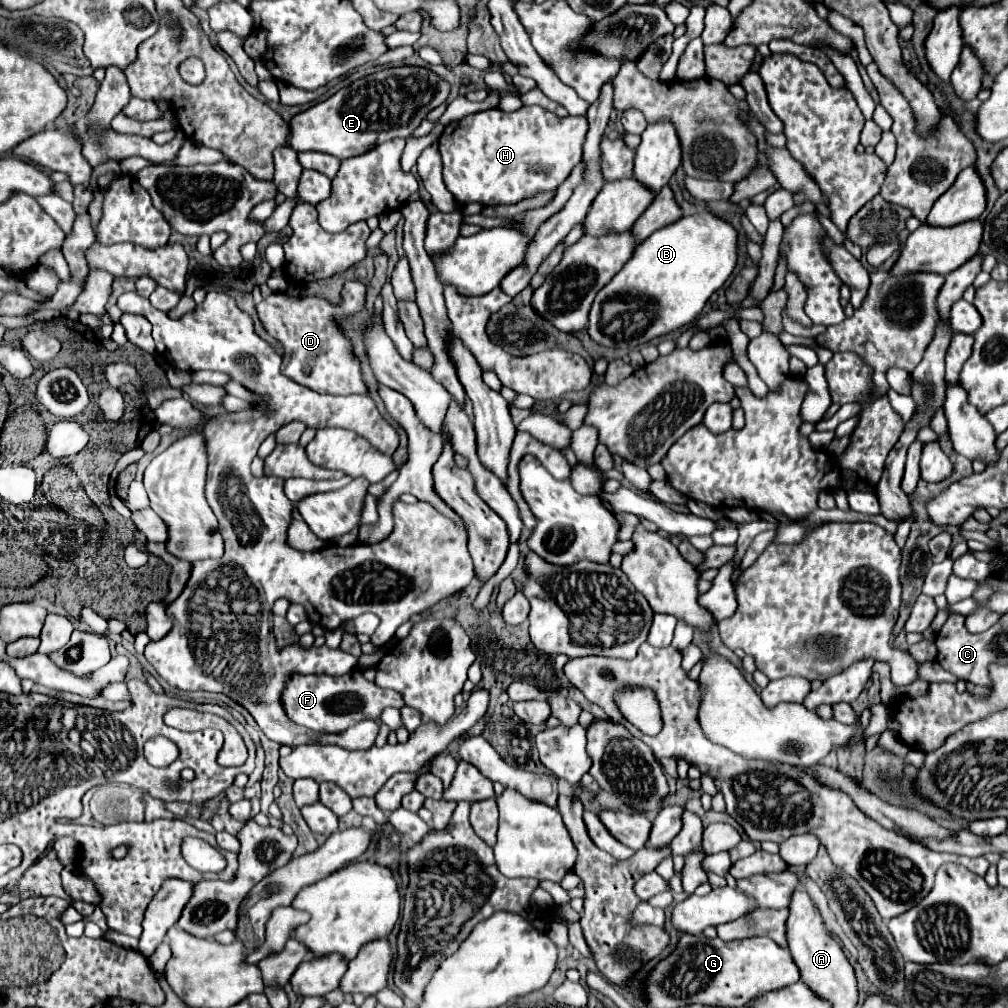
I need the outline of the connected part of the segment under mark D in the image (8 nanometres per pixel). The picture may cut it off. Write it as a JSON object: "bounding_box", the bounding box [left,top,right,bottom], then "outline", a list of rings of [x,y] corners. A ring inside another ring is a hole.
{"bounding_box":[258,282,368,396],"outline":[[[350,282],[350,288],[342,288],[342,304],[332,304],[318,296],[294,298],[294,296],[288,296],[286,292],[272,292],[266,300],[262,300],[258,304],[262,324],[286,348],[286,356],[282,362],[282,374],[322,394],[366,396],[368,392],[362,382],[360,362],[354,358],[348,338],[340,336],[340,330],[334,324],[334,318],[360,312],[364,308],[364,296],[366,296],[364,284]],[[280,304],[284,304],[284,310],[278,310]]]}

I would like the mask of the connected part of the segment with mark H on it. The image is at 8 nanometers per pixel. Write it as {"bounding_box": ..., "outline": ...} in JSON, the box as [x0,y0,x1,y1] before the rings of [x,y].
{"bounding_box":[438,106,588,206],"outline":[[[522,106],[516,112],[484,110],[450,122],[438,146],[444,164],[444,184],[458,206],[478,202],[482,206],[518,204],[546,190],[556,190],[582,160],[582,144],[588,132],[584,116],[558,118],[540,106]]]}

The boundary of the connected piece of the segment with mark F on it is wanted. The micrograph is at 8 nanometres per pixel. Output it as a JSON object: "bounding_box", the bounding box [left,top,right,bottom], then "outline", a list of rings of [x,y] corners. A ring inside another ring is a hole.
{"bounding_box":[282,668,404,744],"outline":[[[354,668],[352,672],[344,676],[300,676],[294,674],[286,682],[286,688],[282,692],[282,700],[286,706],[286,714],[290,714],[290,720],[294,720],[300,726],[306,726],[308,730],[314,730],[318,734],[338,734],[346,728],[362,722],[362,720],[374,720],[380,724],[380,738],[382,744],[386,744],[390,728],[382,724],[380,714],[388,707],[403,707],[404,700],[400,693],[378,688],[374,682],[368,682],[360,668]],[[332,680],[332,682],[330,682]],[[332,690],[332,700],[330,700]]]}

